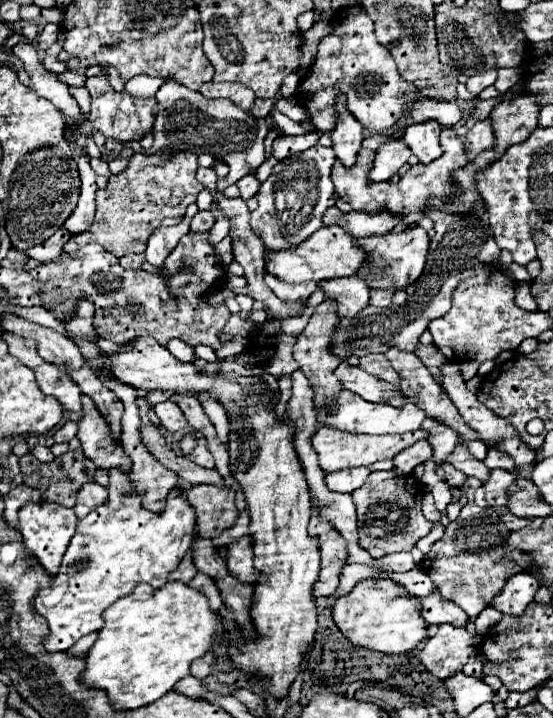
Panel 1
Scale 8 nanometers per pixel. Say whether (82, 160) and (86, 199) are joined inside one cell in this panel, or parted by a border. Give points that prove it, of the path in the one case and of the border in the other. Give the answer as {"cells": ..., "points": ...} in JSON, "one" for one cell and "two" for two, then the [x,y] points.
{"cells":"one","points":[[87,180]]}

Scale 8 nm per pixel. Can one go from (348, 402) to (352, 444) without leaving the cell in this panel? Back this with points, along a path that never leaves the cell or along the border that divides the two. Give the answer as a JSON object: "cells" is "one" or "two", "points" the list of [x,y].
{"cells":"two","points":[[318,426],[333,427],[333,429],[340,429],[355,435],[403,435],[403,433],[415,432],[422,428]]}

